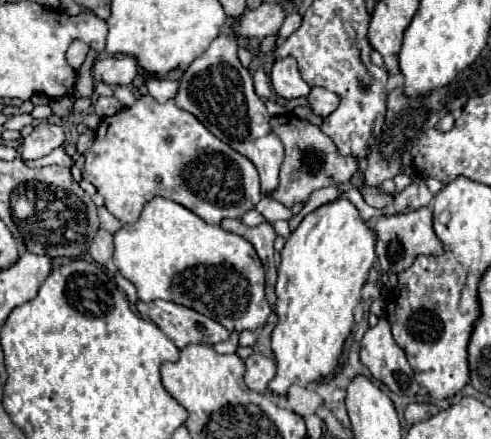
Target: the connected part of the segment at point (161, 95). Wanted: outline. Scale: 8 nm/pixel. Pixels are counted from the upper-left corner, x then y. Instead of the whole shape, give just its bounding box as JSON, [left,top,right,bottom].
[146,79,178,103]

